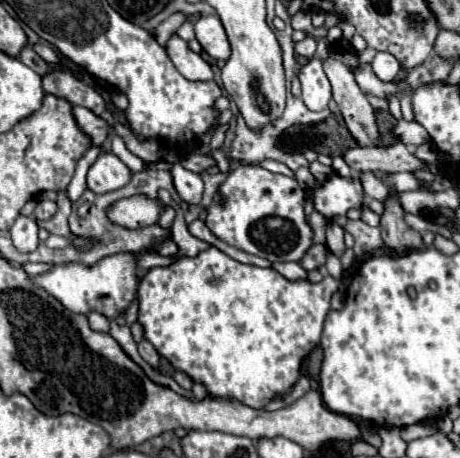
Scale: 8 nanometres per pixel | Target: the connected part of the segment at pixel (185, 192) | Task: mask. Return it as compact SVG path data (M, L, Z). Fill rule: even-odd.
M175 163L171 167L171 175L173 175L173 181L175 181L177 193L185 203L193 203L193 205L201 203L201 195L203 195L203 179L201 179L201 175L181 167L179 163Z

